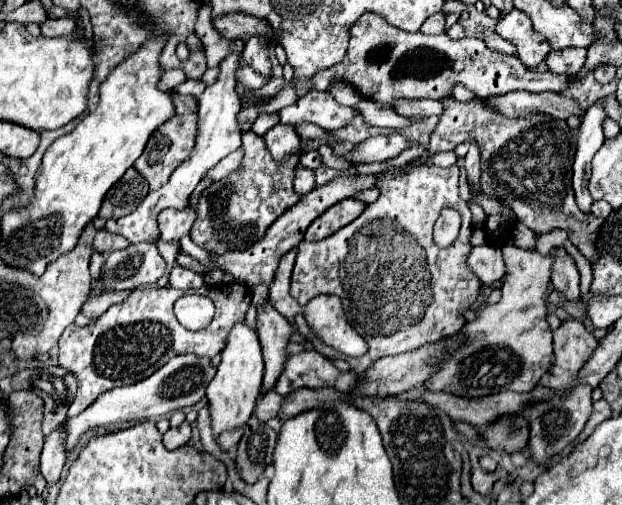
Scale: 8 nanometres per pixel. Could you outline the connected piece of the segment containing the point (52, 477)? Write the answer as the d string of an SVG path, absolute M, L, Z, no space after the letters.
M63 425L47 437L47 441L43 445L43 453L41 453L41 475L45 477L47 487L55 485L61 479L61 471L67 461L67 455L59 443L61 429L63 429Z

